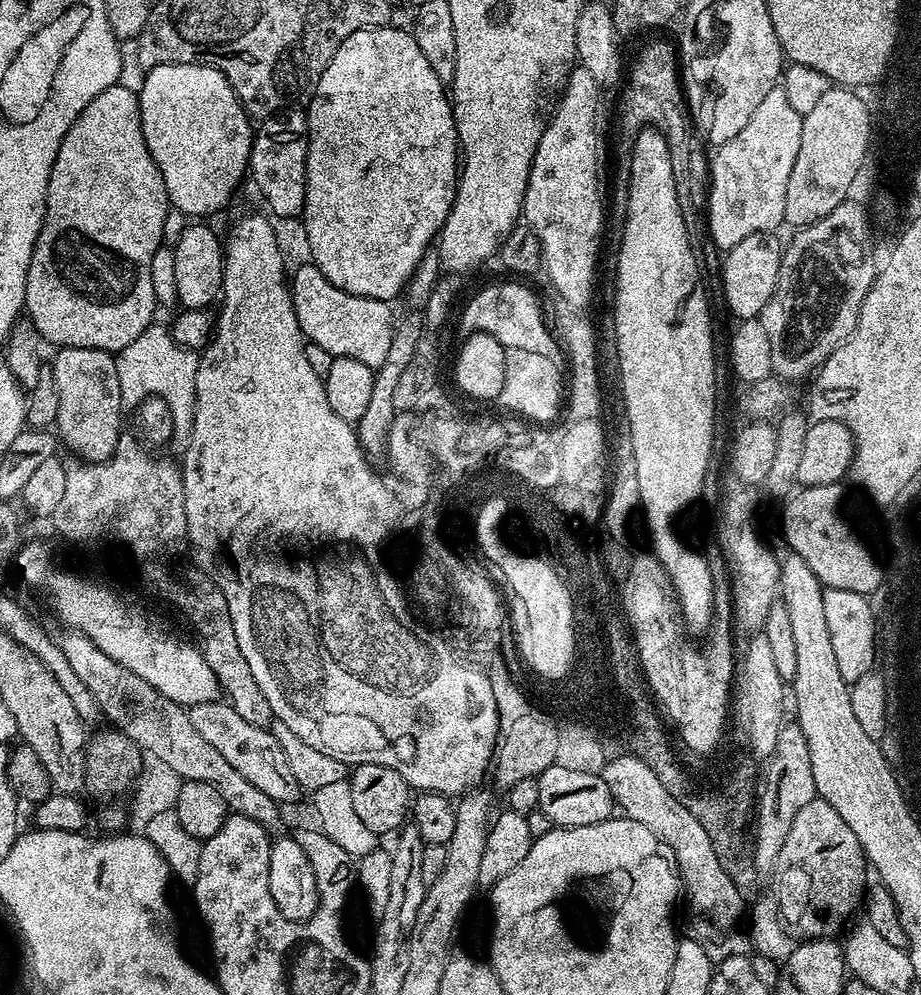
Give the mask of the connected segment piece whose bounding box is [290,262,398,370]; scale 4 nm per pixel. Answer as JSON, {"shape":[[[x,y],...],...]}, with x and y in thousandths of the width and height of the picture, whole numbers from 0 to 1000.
{"shape":[[[331,263],[321,274],[315,277],[315,292],[319,316],[331,343],[350,348],[362,360],[384,360],[401,372],[407,372],[419,364],[423,344],[432,329],[426,323],[427,307],[419,302],[407,302],[396,297],[385,297],[367,291],[345,271],[342,265]]]}

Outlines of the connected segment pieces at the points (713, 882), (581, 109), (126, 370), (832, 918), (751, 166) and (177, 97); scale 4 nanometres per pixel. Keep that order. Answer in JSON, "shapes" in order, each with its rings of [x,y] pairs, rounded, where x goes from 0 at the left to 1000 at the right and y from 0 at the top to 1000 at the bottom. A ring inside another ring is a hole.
{"shapes":[[[[688,759],[673,760],[654,773],[654,779],[658,790],[662,794],[668,811],[673,812],[681,823],[688,826],[697,826],[707,838],[717,843],[717,847],[727,857],[732,871],[737,879],[740,889],[742,899],[747,899],[747,937],[746,944],[757,945],[767,955],[767,959],[774,967],[781,967],[788,961],[798,961],[813,956],[813,944],[807,936],[799,937],[799,932],[803,929],[810,917],[810,905],[801,898],[797,886],[793,884],[793,879],[784,872],[780,866],[779,859],[775,858],[775,844],[767,838],[765,832],[749,818],[749,814],[736,806],[735,802],[729,800],[727,796],[716,786],[713,778],[702,770],[701,766]]],[[[625,66],[612,84],[612,90],[606,97],[606,104],[591,126],[591,134],[584,143],[584,151],[580,155],[580,163],[575,167],[575,179],[569,196],[567,221],[574,229],[581,225],[597,225],[597,233],[606,227],[612,237],[621,233],[632,233],[634,223],[641,225],[643,233],[657,232],[656,226],[656,176],[660,173],[660,153],[656,150],[656,101],[654,89],[641,70]]],[[[166,324],[141,348],[137,348],[126,358],[128,388],[136,407],[151,408],[162,400],[173,400],[182,409],[185,430],[195,440],[204,439],[208,434],[211,412],[213,411],[213,364],[212,353],[191,346],[186,333],[177,330],[173,324]]],[[[885,802],[871,814],[866,814],[866,822],[858,830],[858,838],[853,838],[853,846],[849,846],[849,854],[845,854],[845,866],[838,871],[836,880],[843,884],[840,895],[845,903],[848,923],[855,929],[857,937],[870,946],[903,943],[908,936],[935,912],[940,901],[938,888],[938,872],[940,865],[938,855],[927,842],[927,834],[914,826],[914,818],[906,814],[896,804]]],[[[844,86],[827,98],[805,133],[776,150],[768,186],[769,233],[783,251],[801,247],[814,235],[836,233],[851,225],[853,183],[858,183],[858,171],[862,171],[862,159],[866,159],[872,122],[866,111],[858,107],[850,87]]],[[[177,64],[160,69],[156,84],[150,93],[152,122],[159,147],[180,183],[182,204],[201,213],[204,219],[226,219],[239,213],[252,201],[256,188],[270,176],[269,160],[274,150],[276,125],[241,73],[219,64]]]]}

